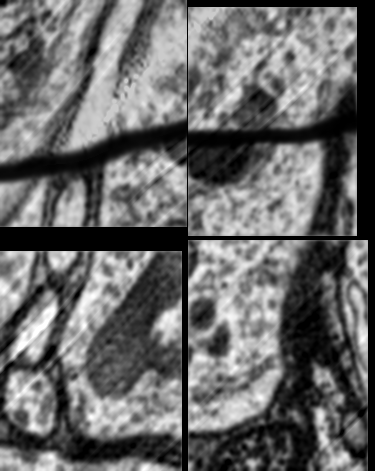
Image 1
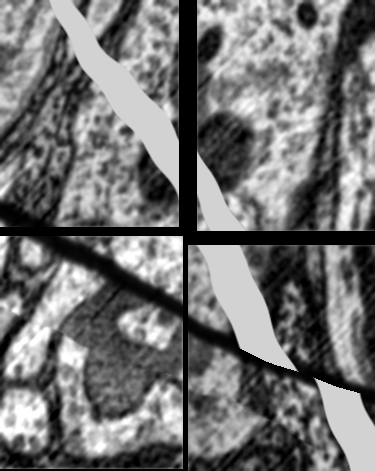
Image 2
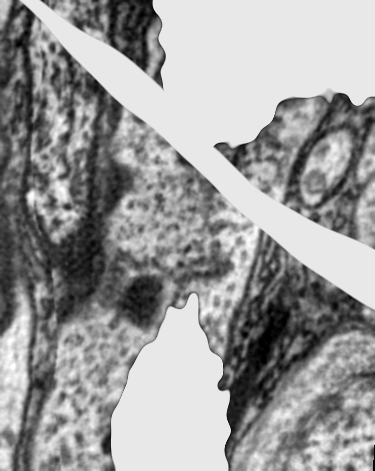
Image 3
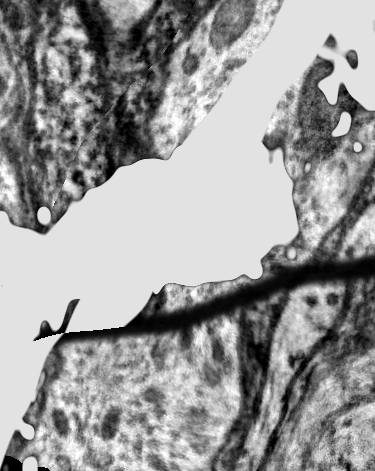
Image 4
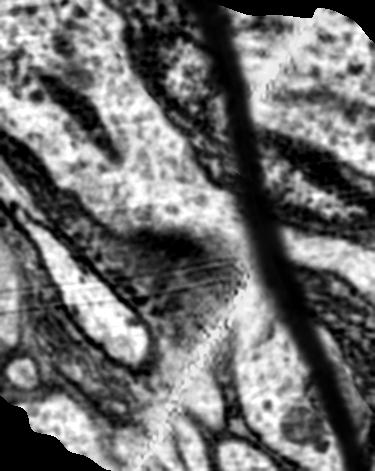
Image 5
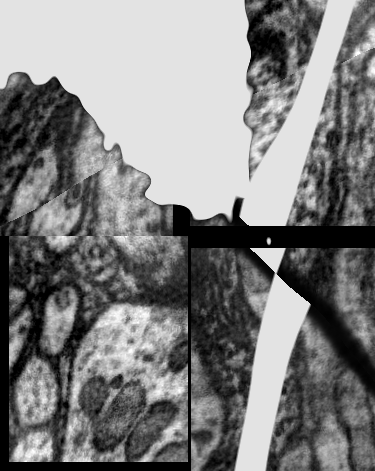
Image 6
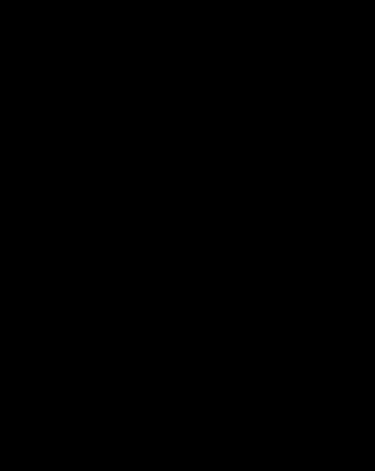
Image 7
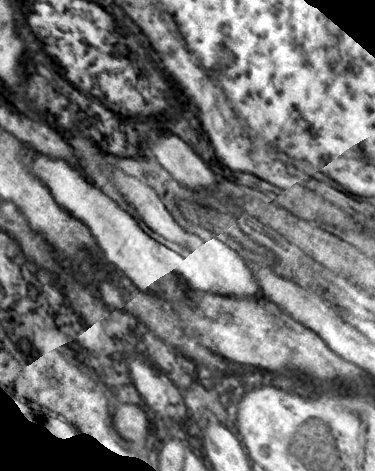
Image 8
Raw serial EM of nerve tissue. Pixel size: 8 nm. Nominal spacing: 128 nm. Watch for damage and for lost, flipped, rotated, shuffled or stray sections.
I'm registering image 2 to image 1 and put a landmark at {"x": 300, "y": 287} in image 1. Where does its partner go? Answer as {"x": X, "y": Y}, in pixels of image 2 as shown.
{"x": 286, "y": 318}

